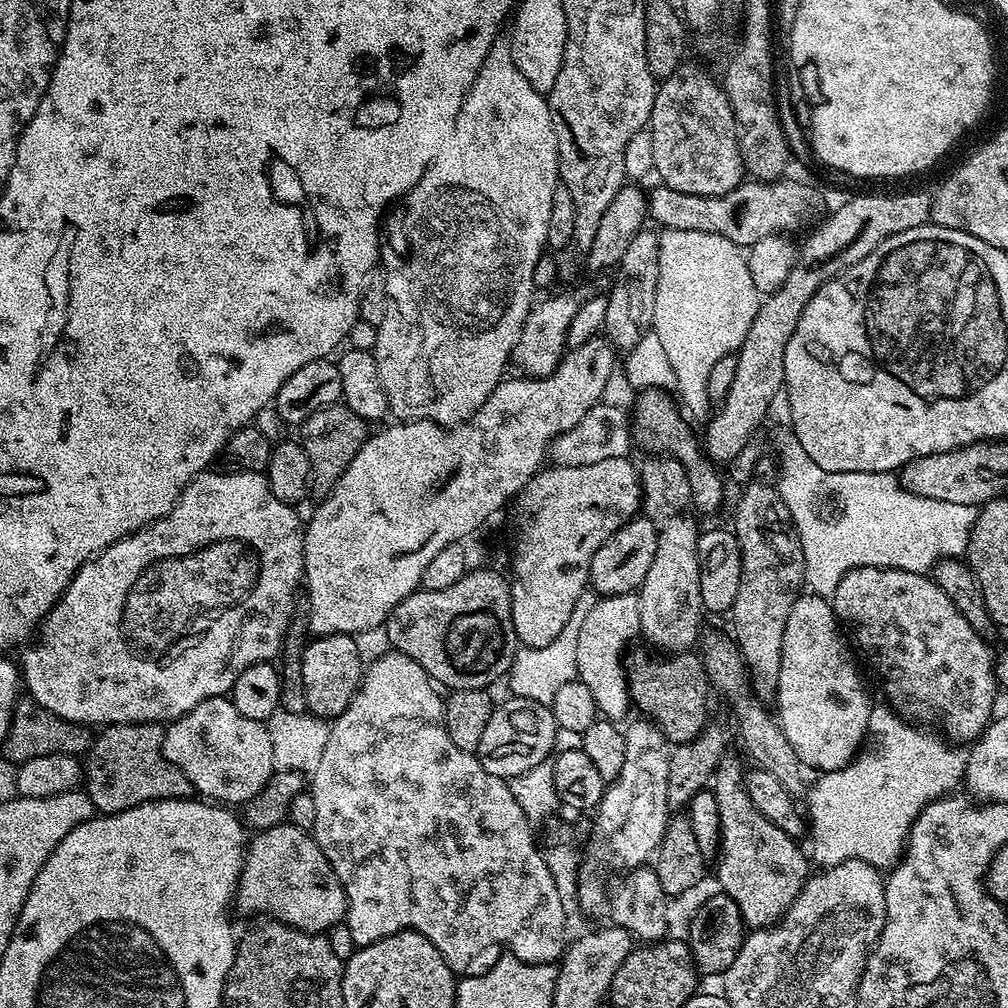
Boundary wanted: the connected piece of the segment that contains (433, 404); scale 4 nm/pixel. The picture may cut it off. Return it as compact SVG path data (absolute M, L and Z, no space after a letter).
M498 38L492 44L492 49L486 54L480 72L472 84L472 89L466 94L462 106L458 110L456 125L452 136L442 146L442 150L434 158L434 162L422 174L419 182L412 187L406 197L404 221L406 222L406 238L410 242L410 254L397 272L389 271L388 305L386 318L376 330L376 346L374 355L378 362L378 378L382 378L382 386L388 395L389 413L397 421L429 420L435 424L451 426L463 424L480 409L482 402L490 398L490 394L505 379L510 361L513 359L515 344L522 334L528 312L534 305L534 265L538 258L545 255L548 243L548 227L550 226L550 206L554 202L554 186L560 180L560 155L558 142L554 134L554 122L548 109L545 93L534 90L534 86L520 72L516 64L513 49Z

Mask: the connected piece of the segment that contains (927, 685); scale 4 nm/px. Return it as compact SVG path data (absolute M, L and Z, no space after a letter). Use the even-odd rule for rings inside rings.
M855 568L840 579L830 598L837 620L856 639L855 647L868 655L878 675L884 679L887 699L897 709L925 712L944 723L943 735L952 742L975 741L992 723L996 708L996 665L990 644L983 640L959 612L954 602L939 588L931 575L897 568Z

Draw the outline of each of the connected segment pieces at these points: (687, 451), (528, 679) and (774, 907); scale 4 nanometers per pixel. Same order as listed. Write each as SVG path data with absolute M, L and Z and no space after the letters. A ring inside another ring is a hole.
M650 388L639 393L636 409L631 409L632 443L637 449L648 452L653 457L676 459L688 471L692 487L694 508L704 516L712 516L724 504L724 480L720 477L721 470L712 460L706 458L701 441L692 437L688 429L689 421L682 411L681 405L667 391ZM670 396L670 397L668 397ZM685 420L685 421L684 421ZM688 423L688 424L687 424Z
M585 590L578 598L577 605L574 606L570 620L566 626L562 627L562 632L548 646L541 648L521 647L517 651L512 668L508 671L506 682L510 684L510 691L515 697L530 699L538 703L551 705L556 693L571 680L577 679L576 675L576 655L578 654L578 630L582 626L582 621L586 619L586 614L598 599L597 593L592 590Z
M725 754L720 759L710 785L714 798L718 798L720 823L720 850L714 876L720 880L721 893L738 904L749 929L771 928L780 923L794 898L798 898L803 890L810 875L810 860L793 837L778 830L778 826L750 802L750 794L744 785L746 764L732 755Z

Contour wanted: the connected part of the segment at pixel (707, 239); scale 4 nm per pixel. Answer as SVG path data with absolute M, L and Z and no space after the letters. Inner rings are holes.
M668 228L659 233L658 240L658 284L650 330L658 334L674 369L674 392L683 411L693 421L704 422L714 412L714 402L706 394L710 370L722 358L739 351L760 309L762 296L750 277L743 249L728 238Z

